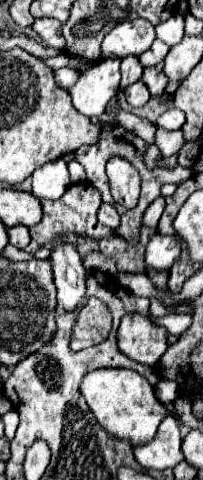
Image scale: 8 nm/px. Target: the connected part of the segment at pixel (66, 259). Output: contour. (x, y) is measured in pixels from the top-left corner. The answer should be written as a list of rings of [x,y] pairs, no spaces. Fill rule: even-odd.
[[[59,245],[51,253],[57,285],[57,309],[73,313],[85,297],[87,269],[73,245]]]

